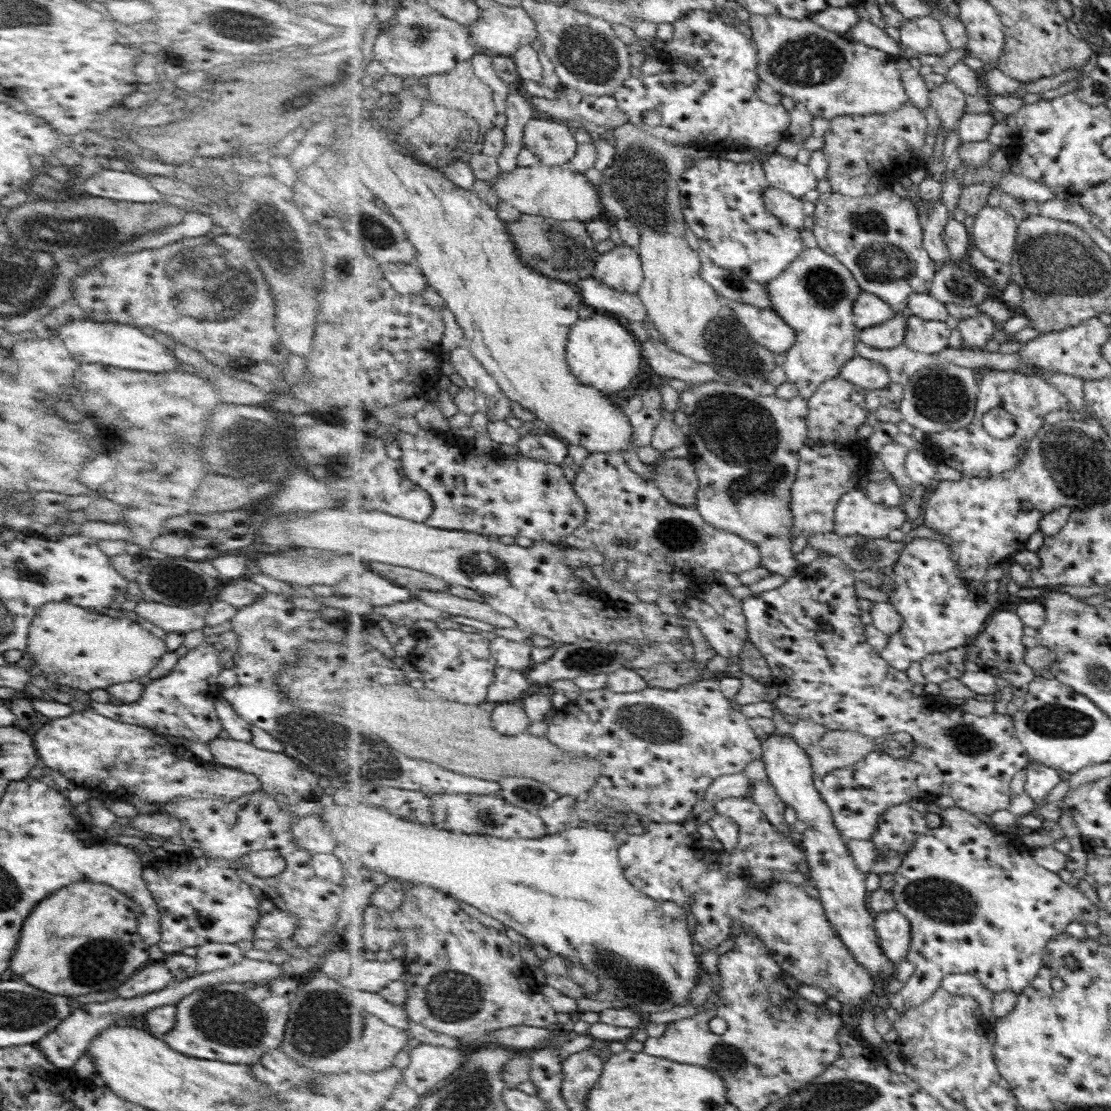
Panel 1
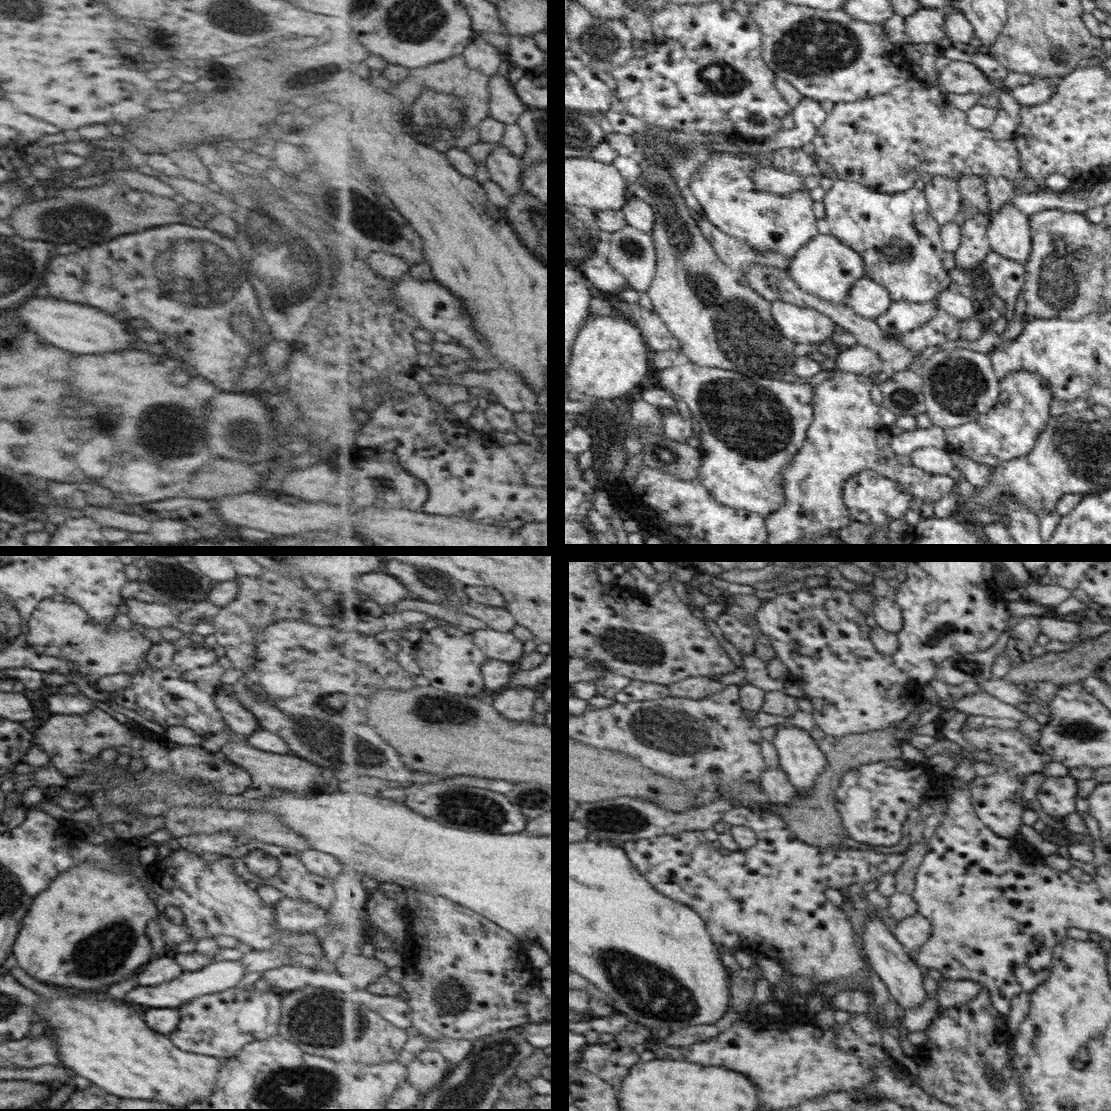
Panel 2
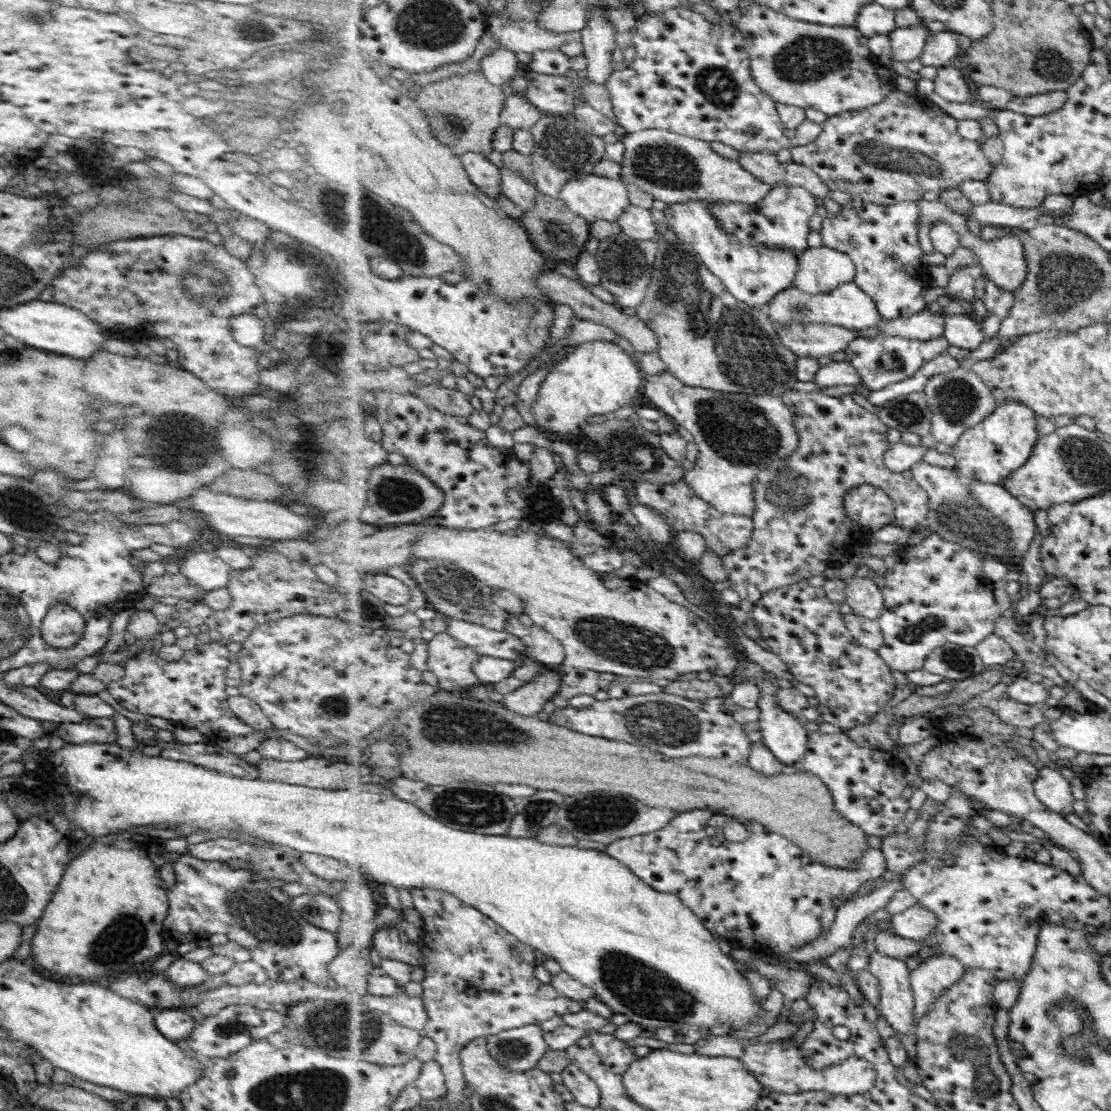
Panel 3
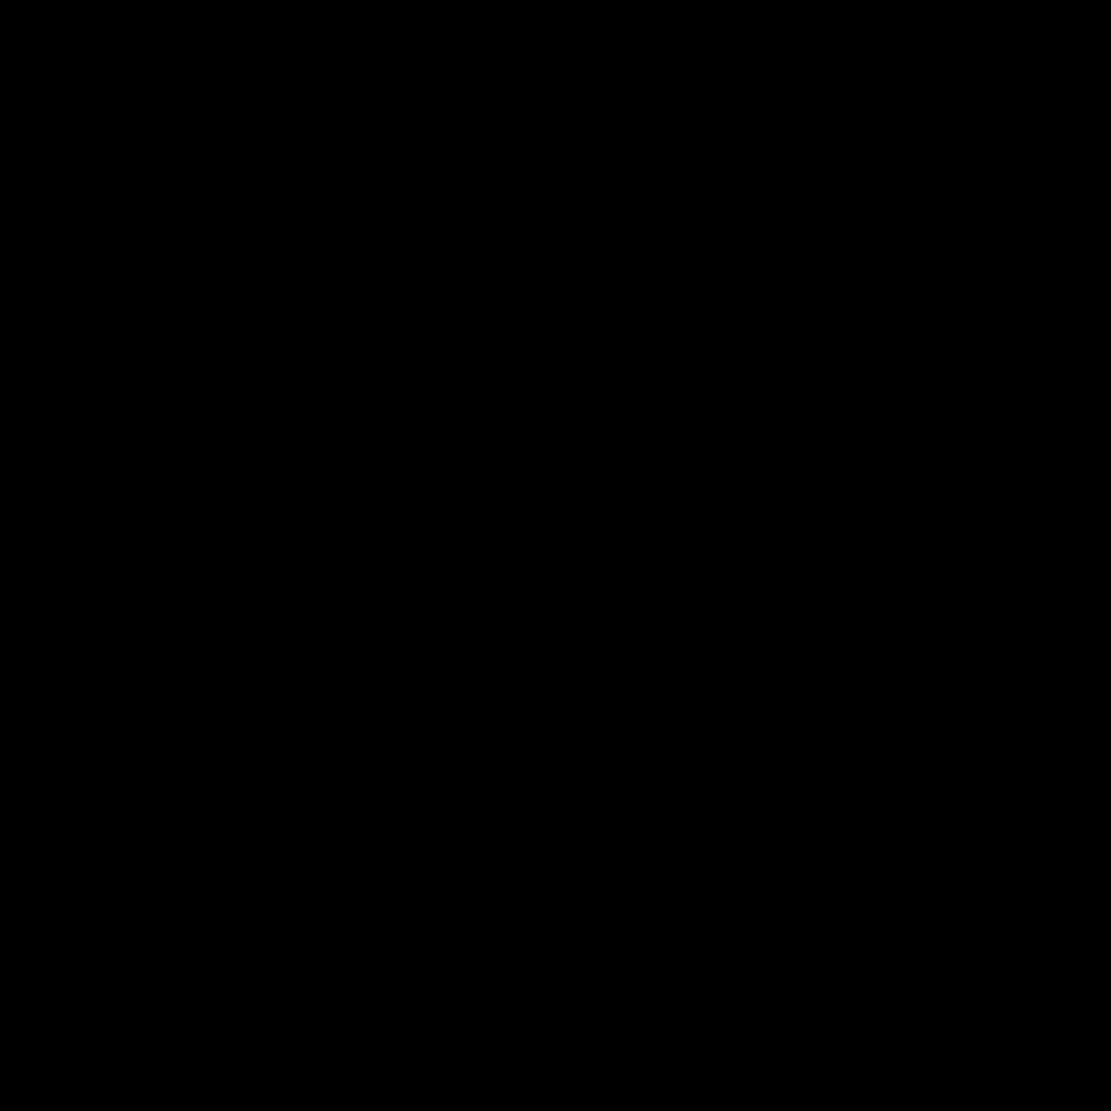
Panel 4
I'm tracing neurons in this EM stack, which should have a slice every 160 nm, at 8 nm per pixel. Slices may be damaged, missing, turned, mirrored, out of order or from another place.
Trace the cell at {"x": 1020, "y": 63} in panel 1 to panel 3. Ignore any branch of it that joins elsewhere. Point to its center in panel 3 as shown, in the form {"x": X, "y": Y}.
{"x": 1039, "y": 47}

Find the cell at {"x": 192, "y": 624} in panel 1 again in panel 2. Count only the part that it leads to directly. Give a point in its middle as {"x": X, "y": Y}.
{"x": 155, "y": 616}

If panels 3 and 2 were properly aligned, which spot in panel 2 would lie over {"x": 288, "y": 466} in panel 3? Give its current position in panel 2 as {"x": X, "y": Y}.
{"x": 279, "y": 456}

